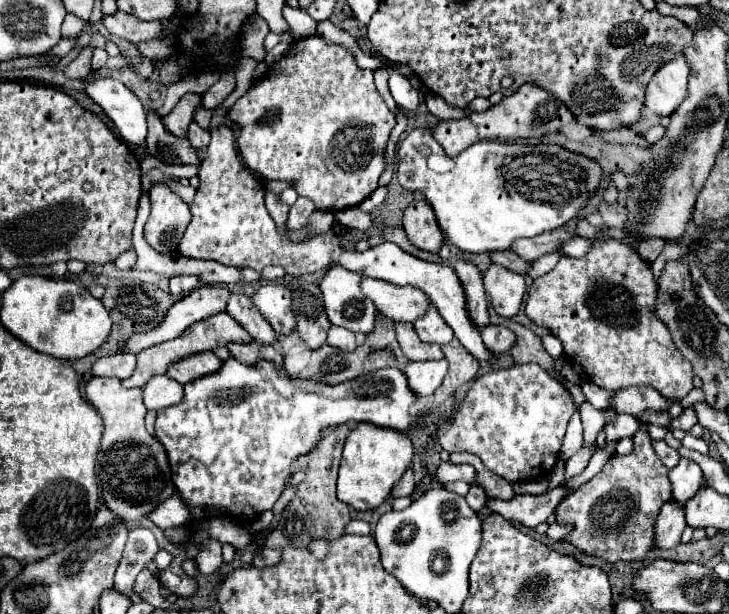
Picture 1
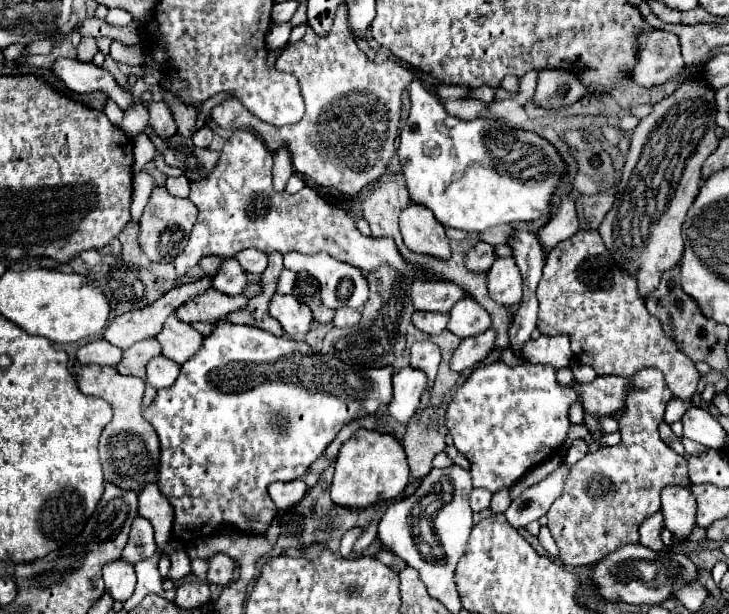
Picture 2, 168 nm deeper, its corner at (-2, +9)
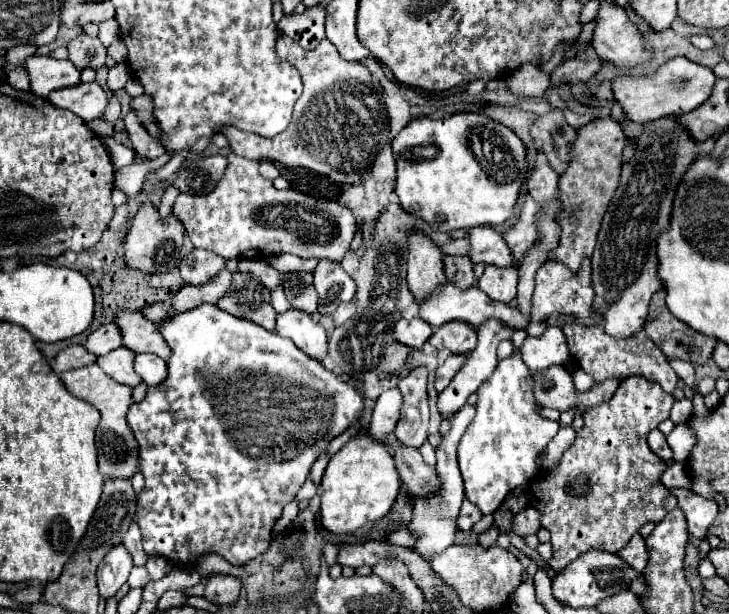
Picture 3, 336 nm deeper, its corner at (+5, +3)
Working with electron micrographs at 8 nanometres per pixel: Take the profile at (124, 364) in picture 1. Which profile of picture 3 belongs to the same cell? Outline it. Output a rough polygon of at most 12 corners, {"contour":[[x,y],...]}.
{"contour":[[84,346],[62,350],[52,368],[56,374],[96,362]]}

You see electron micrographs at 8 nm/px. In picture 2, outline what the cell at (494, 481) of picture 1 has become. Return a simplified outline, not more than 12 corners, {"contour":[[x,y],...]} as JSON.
{"contour":[[509,490],[493,496],[491,512],[505,512],[511,504]]}

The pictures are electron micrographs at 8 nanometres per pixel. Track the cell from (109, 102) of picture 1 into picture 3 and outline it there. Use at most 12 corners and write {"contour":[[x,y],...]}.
{"contour":[[30,56],[24,62],[30,90],[52,90],[80,84],[70,60]]}

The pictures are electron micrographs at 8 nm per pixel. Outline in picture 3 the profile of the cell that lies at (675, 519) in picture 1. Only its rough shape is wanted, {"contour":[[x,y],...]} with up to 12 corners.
{"contour":[[636,534],[620,556],[642,572],[648,564],[646,540]]}

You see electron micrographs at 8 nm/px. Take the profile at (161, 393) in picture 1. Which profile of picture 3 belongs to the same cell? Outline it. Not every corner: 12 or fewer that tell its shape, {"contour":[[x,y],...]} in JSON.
{"contour":[[136,354],[134,370],[148,386],[168,376],[156,354]]}

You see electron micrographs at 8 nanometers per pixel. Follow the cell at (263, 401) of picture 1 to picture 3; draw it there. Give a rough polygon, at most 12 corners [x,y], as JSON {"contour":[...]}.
{"contour":[[212,304],[132,404],[144,550],[242,566],[362,388]]}

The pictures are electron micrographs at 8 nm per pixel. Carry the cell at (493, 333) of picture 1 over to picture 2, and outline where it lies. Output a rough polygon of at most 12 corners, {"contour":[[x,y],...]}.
{"contour":[[493,330],[463,338],[451,356],[451,370],[479,364],[495,344]]}

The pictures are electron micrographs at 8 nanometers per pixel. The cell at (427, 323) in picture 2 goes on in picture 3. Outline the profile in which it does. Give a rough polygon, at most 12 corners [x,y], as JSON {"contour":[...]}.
{"contour":[[422,318],[398,320],[394,338],[422,348],[432,326]]}

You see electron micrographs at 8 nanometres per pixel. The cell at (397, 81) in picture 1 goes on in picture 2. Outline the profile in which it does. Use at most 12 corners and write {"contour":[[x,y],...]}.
{"contour":[[411,82],[411,202],[473,234],[549,214],[535,132],[459,120]]}

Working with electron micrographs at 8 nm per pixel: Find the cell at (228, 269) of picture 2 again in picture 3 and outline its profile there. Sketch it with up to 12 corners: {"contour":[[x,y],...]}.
{"contour":[[194,250],[180,262],[188,284],[216,278],[226,260]]}

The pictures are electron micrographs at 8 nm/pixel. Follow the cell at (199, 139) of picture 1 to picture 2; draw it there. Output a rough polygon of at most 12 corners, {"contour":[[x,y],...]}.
{"contour":[[165,90],[163,98],[175,118],[177,132],[191,138],[197,108]]}

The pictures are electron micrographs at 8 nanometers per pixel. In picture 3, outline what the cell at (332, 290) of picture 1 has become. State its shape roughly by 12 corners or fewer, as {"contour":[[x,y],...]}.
{"contour":[[338,262],[314,270],[318,312],[352,302],[356,282]]}

